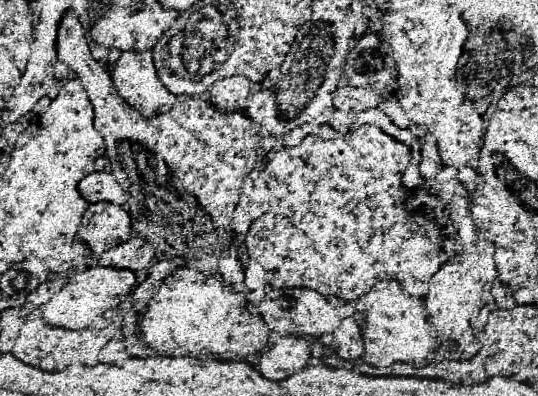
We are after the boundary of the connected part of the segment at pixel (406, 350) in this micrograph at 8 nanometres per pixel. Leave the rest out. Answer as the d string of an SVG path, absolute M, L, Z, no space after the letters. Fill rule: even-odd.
M395 280L377 282L365 296L361 296L357 310L363 312L363 320L359 320L359 324L367 340L367 362L389 367L395 362L421 364L429 358L433 350L433 332L429 328L423 304L405 296Z

